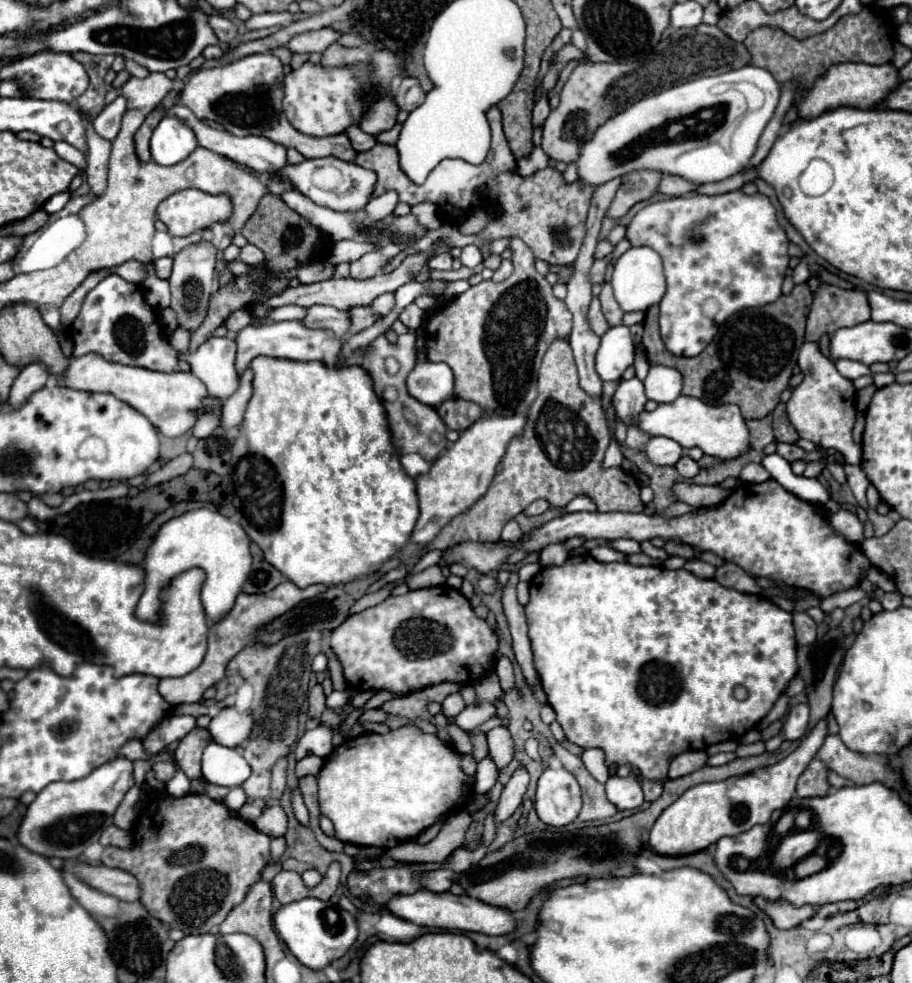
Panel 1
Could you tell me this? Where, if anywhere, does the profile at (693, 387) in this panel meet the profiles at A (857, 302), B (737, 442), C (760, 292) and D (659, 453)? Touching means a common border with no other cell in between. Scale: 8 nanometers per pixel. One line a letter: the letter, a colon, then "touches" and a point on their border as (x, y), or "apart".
A: touches (807, 317)
B: touches (717, 405)
C: touches (716, 332)
D: apart

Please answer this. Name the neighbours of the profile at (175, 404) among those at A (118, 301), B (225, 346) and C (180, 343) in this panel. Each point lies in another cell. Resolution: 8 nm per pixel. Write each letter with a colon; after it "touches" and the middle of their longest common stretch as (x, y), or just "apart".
A: touches (124, 363)
B: touches (200, 381)
C: apart

